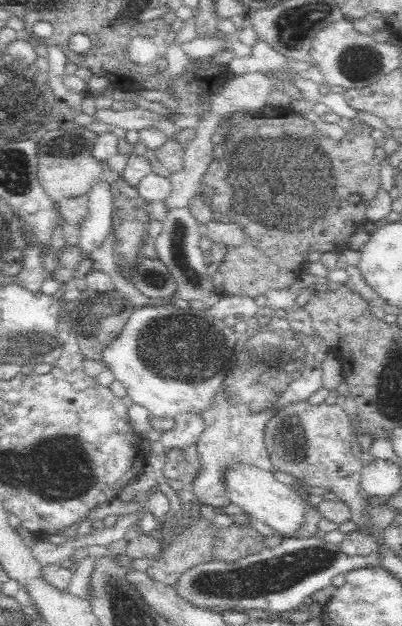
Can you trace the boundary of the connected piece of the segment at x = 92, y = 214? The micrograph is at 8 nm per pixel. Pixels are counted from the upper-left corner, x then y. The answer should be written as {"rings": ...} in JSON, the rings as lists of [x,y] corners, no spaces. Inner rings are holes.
{"rings":[[[95,180],[91,188],[85,192],[85,197],[87,197],[87,212],[79,224],[78,246],[87,253],[87,258],[90,258],[92,251],[100,249],[111,230],[114,196],[110,182]]]}

